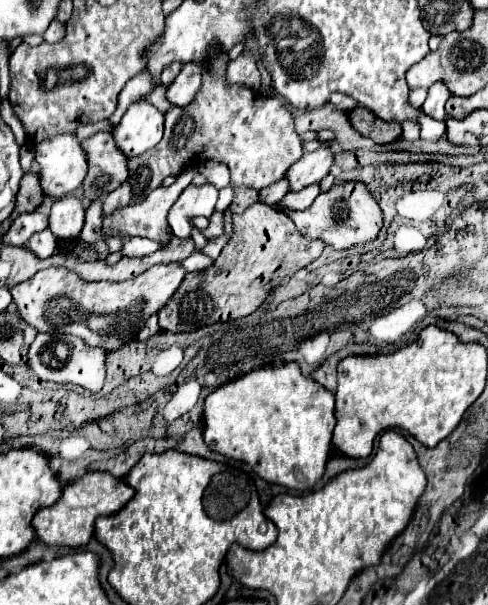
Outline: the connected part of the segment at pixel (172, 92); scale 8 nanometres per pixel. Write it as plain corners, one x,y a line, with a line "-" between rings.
198,62
184,64
180,74
176,76
176,80
168,86
166,98
176,106
188,106
196,98
196,94
200,92
204,74
206,74
206,70
210,70
208,66
210,66
208,62
204,62
204,64
198,64

